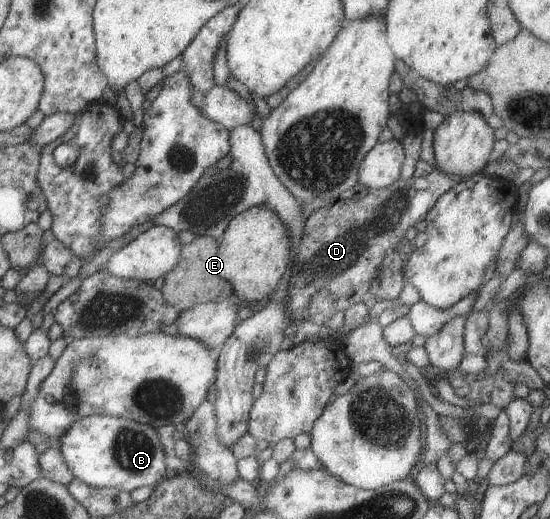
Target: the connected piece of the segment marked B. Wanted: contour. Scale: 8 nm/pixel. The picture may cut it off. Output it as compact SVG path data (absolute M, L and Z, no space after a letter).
M94 414L78 418L70 424L70 428L58 438L56 446L70 470L73 478L80 480L92 488L115 488L130 492L141 486L154 486L164 478L166 462L164 452L158 440L156 429L128 418L110 416L109 414Z

